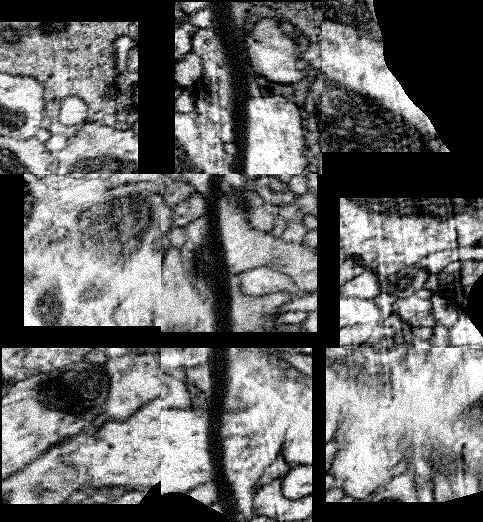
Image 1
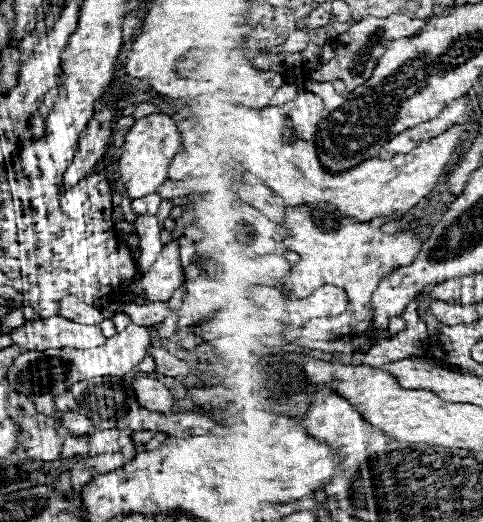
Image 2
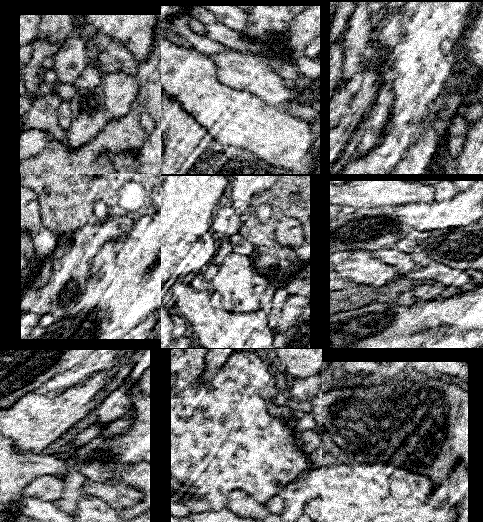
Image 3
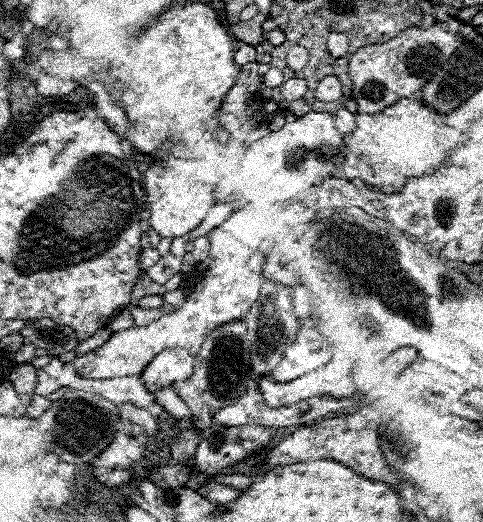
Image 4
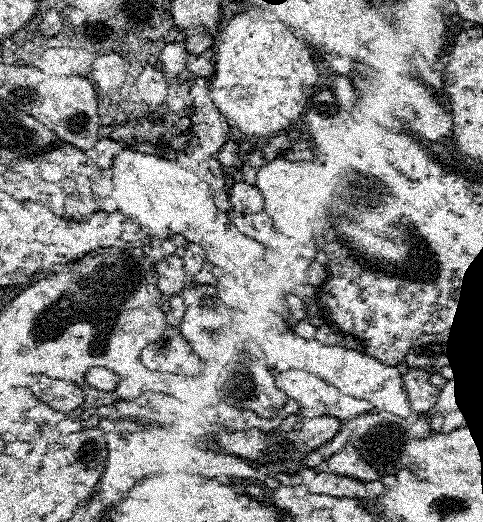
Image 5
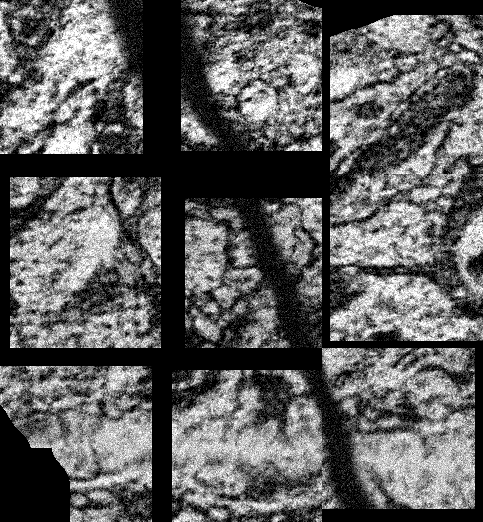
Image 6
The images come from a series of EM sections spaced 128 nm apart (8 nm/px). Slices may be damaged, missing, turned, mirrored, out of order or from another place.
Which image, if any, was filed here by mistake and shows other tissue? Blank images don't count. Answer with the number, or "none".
none

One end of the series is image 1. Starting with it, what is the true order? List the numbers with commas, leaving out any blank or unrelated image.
1, 4, 5, 6, 2, 3

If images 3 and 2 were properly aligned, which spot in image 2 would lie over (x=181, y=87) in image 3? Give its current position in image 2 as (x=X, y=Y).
(x=351, y=404)

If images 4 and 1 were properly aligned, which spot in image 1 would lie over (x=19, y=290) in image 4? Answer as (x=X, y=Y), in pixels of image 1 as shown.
(x=455, y=223)

